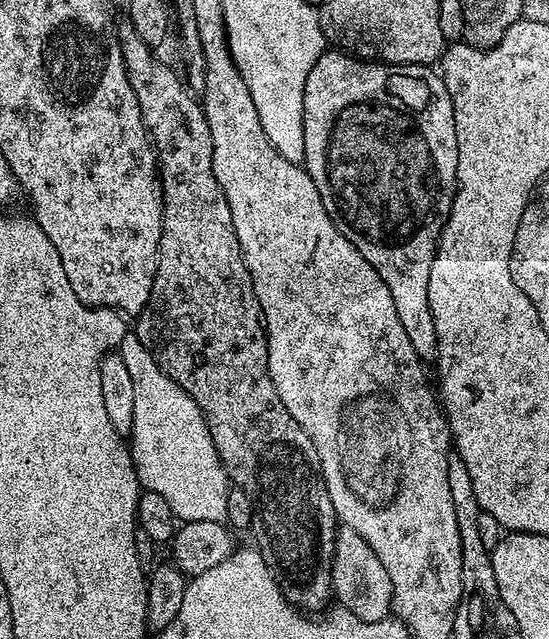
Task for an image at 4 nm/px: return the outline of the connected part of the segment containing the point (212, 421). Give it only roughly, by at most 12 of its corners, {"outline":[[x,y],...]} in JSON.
{"outline":[[116,24],[164,195],[134,334],[204,412],[280,595],[329,607],[338,521],[204,109]]}

